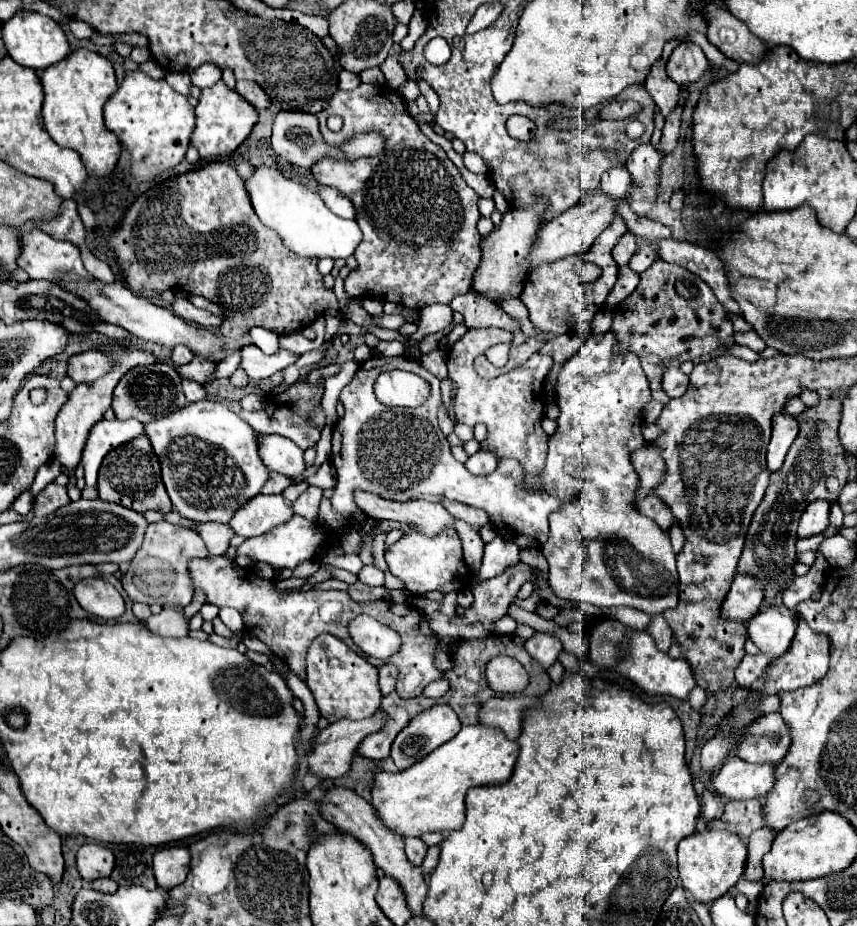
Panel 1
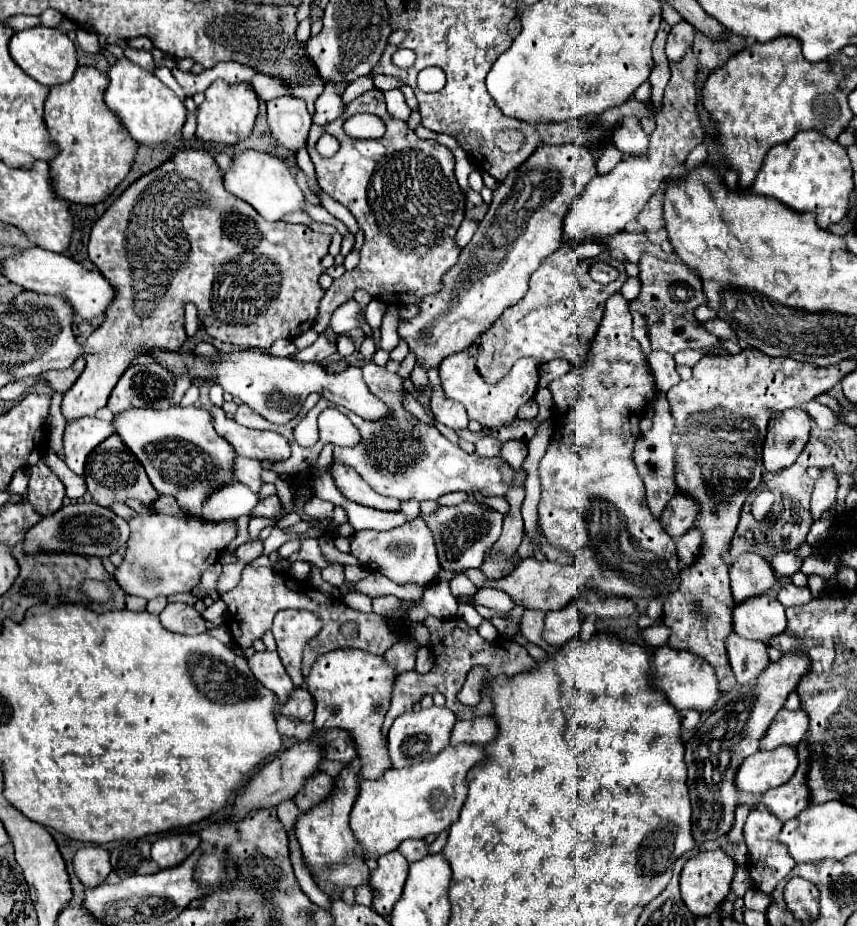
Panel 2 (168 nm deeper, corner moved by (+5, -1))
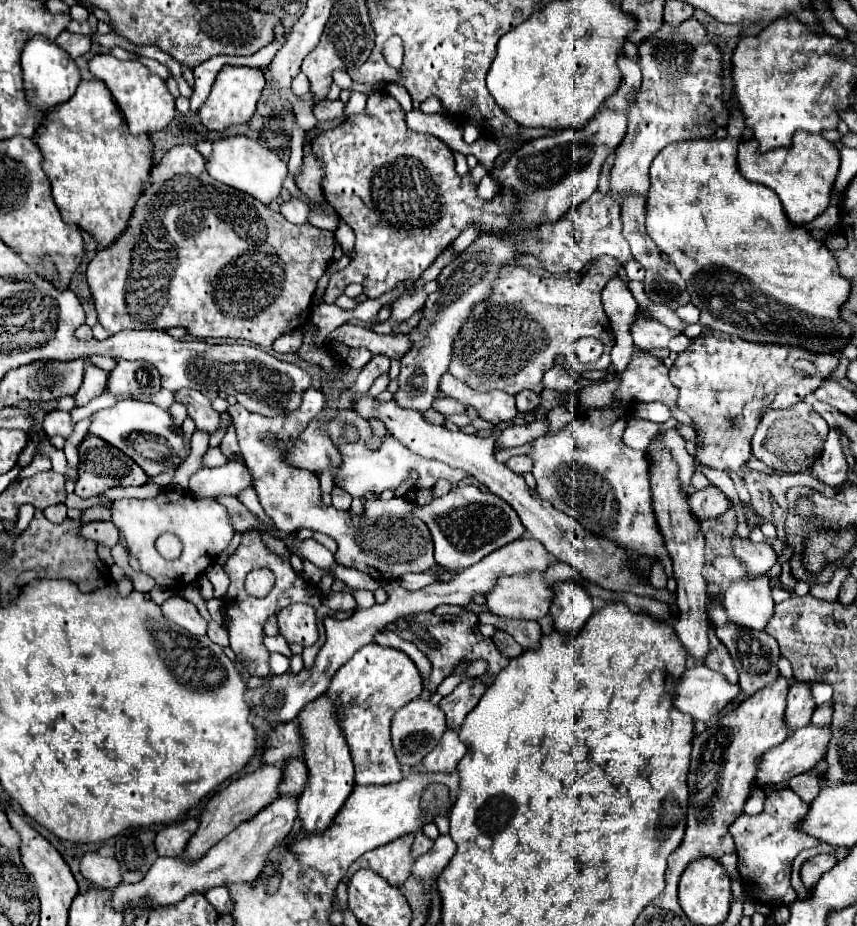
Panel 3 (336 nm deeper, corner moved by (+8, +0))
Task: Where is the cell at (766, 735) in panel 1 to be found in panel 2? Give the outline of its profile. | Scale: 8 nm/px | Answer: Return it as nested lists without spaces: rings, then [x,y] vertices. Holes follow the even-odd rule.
[[[781,709],[771,723],[765,739],[761,741],[761,749],[775,749],[779,745],[797,745],[809,729],[809,717],[805,711],[787,711]]]

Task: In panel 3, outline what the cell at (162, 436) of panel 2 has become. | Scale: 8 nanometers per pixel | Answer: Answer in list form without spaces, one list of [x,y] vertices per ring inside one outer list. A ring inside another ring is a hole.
[[[120,400],[116,406],[96,412],[88,432],[128,454],[150,478],[180,466],[190,454],[190,444],[184,442],[182,428],[174,426],[172,416],[166,410],[150,402]]]

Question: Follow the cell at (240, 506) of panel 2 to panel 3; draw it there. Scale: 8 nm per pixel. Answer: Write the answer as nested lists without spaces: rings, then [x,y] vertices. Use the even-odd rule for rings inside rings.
[[[234,460],[222,468],[204,466],[190,478],[190,492],[196,498],[238,496],[248,486],[252,486],[252,476],[248,468]]]

